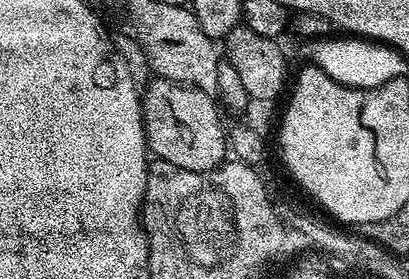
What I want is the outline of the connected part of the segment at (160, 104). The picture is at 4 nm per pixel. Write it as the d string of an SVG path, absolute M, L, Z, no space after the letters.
M161 79L151 82L141 94L147 150L157 160L197 173L212 171L227 160L228 133L225 128L222 130L219 102L211 94L192 89L189 85Z

